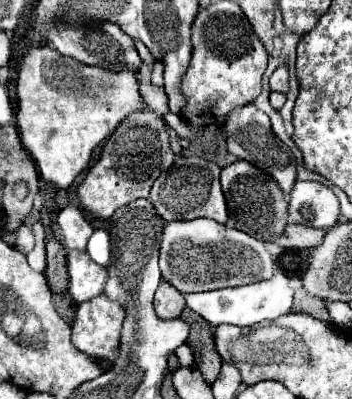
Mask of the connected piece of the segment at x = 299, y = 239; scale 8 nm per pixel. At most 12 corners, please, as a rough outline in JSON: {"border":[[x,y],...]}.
{"border":[[286,225],[272,241],[286,249],[310,249],[322,229]]}

